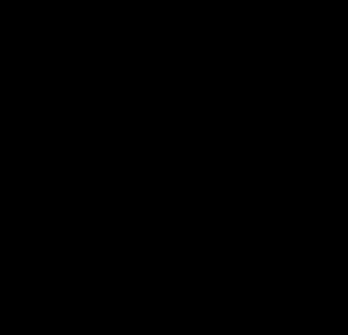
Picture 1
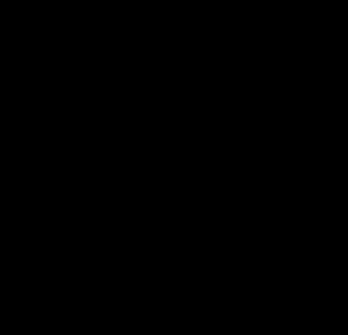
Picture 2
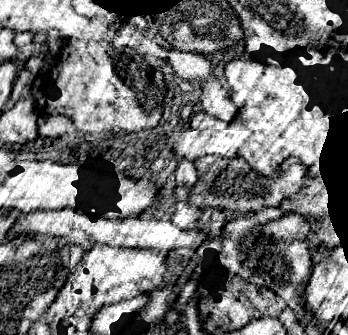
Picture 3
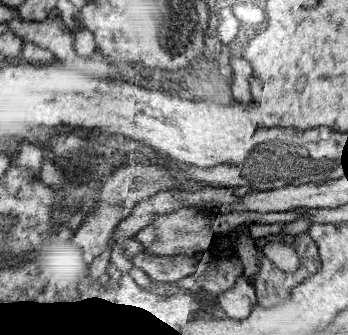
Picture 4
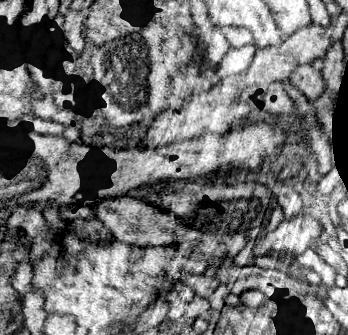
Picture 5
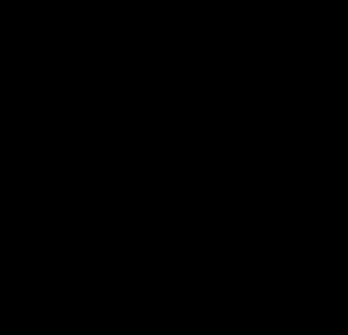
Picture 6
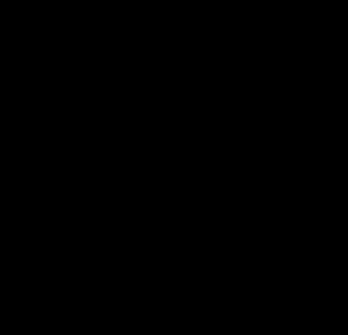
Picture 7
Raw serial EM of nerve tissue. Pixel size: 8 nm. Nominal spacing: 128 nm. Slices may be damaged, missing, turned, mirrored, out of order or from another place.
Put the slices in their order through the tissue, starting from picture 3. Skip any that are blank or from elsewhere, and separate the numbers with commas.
3, 4, 5

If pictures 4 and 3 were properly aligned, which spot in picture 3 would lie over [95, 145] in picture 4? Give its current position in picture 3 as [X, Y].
[44, 221]

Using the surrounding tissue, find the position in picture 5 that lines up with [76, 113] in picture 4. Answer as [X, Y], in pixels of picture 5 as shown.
[231, 169]

